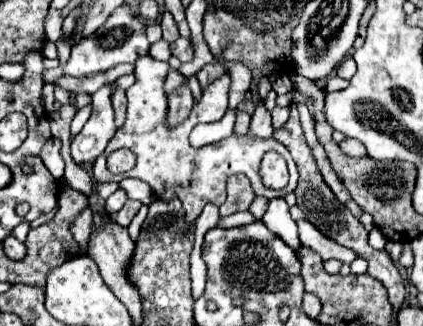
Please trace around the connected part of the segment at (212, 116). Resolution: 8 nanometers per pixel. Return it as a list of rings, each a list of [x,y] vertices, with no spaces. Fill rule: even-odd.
[[[151,55],[139,57],[135,63],[135,83],[127,89],[127,121],[123,127],[117,129],[115,137],[109,141],[105,153],[93,163],[93,179],[97,183],[107,183],[107,181],[121,181],[125,177],[137,177],[145,183],[151,185],[153,193],[159,199],[171,199],[171,197],[179,197],[183,203],[183,209],[187,213],[187,221],[195,221],[205,203],[215,203],[215,205],[223,205],[227,199],[227,179],[231,175],[247,175],[251,181],[251,187],[255,191],[255,197],[265,197],[265,199],[275,199],[275,197],[285,197],[287,193],[291,193],[297,187],[297,167],[289,155],[289,151],[285,149],[285,145],[281,145],[275,139],[251,139],[247,135],[231,135],[229,139],[205,145],[205,147],[191,147],[189,143],[189,133],[197,123],[211,123],[211,121],[219,121],[225,111],[227,111],[227,95],[229,95],[229,85],[231,85],[231,77],[225,73],[219,79],[215,79],[207,89],[203,89],[201,99],[195,103],[193,113],[189,115],[189,119],[177,127],[167,127],[165,125],[165,117],[167,117],[167,99],[165,99],[165,91],[163,91],[163,81],[167,77],[169,71],[169,63],[165,61],[157,61]],[[127,147],[137,155],[137,163],[131,171],[115,175],[105,167],[105,159],[111,151]],[[267,151],[277,151],[279,155],[285,157],[287,167],[289,167],[289,183],[285,185],[285,189],[281,191],[273,191],[273,189],[265,189],[261,185],[259,179],[259,161]]]

